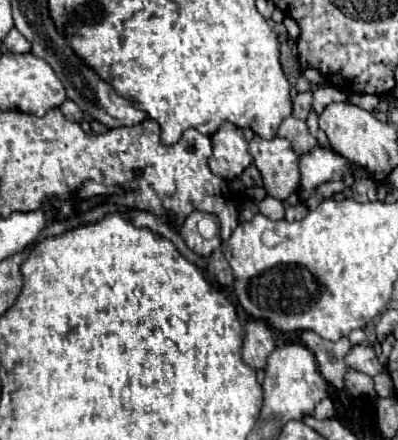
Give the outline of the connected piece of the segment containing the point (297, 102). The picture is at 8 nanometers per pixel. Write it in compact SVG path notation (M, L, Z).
M304 92L304 94L296 94L296 98L292 100L292 116L306 120L308 112L312 110L312 94Z

